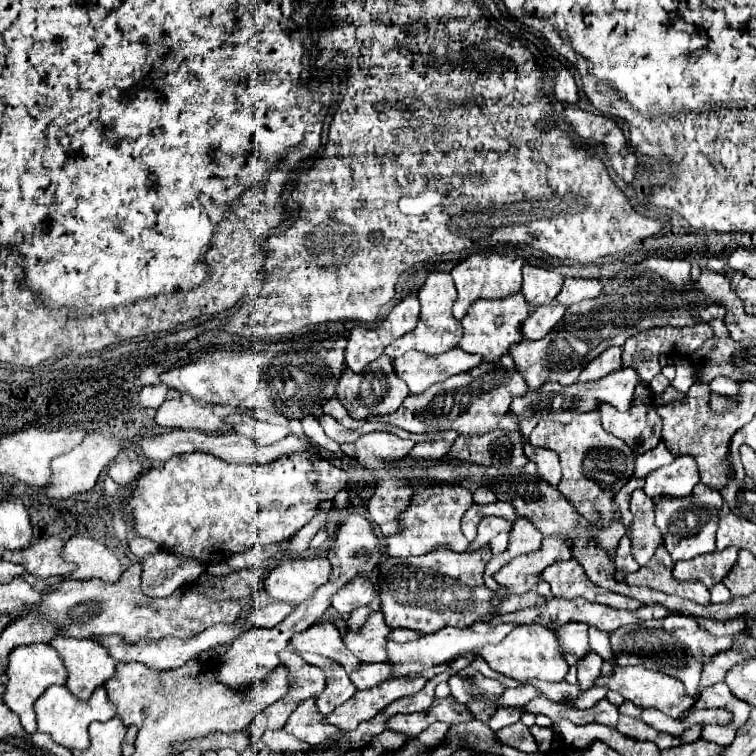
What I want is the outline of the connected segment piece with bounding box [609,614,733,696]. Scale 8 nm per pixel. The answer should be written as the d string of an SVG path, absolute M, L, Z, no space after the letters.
M669 614L661 620L645 620L637 624L627 624L619 628L619 632L609 634L611 648L617 654L615 664L643 664L649 670L659 670L669 674L685 684L685 692L689 696L699 696L701 672L709 658L719 652L727 652L733 648L731 636L713 636L699 628L699 622L693 616Z

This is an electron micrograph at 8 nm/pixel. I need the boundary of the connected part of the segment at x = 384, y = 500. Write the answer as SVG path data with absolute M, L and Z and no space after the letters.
M371 432L371 434L361 436L353 444L341 446L345 454L355 458L375 478L375 492L373 492L373 496L369 500L369 520L375 522L385 536L401 534L401 522L399 522L397 514L401 514L401 512L405 512L405 508L409 508L409 502L411 502L411 496L413 496L415 484L411 480L407 480L407 478L401 478L401 472L393 466L399 458L407 456L407 452L413 448L413 444L415 444L413 440L401 440L395 434Z

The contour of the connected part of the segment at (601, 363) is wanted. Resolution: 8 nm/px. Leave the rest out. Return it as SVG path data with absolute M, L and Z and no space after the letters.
M609 348L603 354L599 354L585 370L581 370L579 380L597 380L605 374L609 374L613 368L621 368L621 348Z

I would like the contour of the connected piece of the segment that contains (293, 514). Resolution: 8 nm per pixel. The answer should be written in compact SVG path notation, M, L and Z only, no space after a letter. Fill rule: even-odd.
M201 452L175 456L173 460L167 460L161 468L151 468L147 474L143 474L133 488L133 494L131 490L125 492L127 494L125 510L133 514L135 532L143 538L157 542L163 550L169 550L185 558L201 560L205 564L225 562L233 554L245 552L255 544L267 546L289 540L319 512L321 500L333 500L337 492L347 490L349 480L345 470L335 468L329 460L321 456L307 454L309 452L283 456L265 466L229 464L225 460L217 460L215 456ZM309 472L321 474L321 484L309 482L307 480Z

